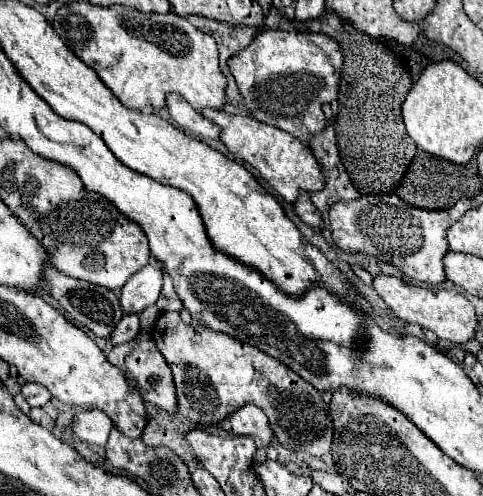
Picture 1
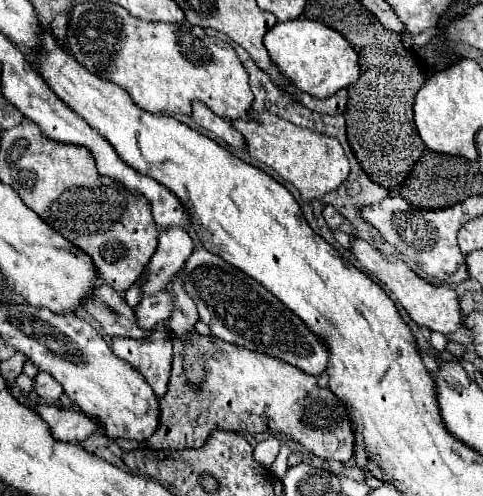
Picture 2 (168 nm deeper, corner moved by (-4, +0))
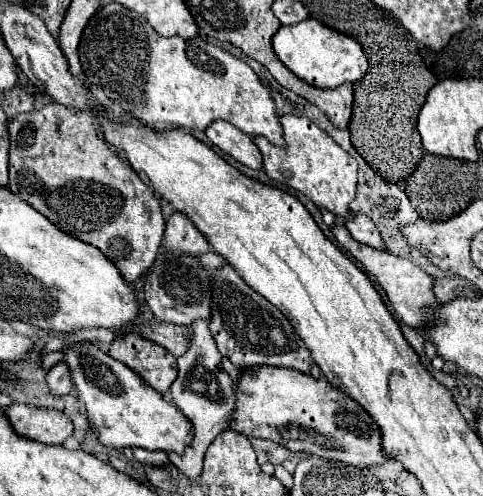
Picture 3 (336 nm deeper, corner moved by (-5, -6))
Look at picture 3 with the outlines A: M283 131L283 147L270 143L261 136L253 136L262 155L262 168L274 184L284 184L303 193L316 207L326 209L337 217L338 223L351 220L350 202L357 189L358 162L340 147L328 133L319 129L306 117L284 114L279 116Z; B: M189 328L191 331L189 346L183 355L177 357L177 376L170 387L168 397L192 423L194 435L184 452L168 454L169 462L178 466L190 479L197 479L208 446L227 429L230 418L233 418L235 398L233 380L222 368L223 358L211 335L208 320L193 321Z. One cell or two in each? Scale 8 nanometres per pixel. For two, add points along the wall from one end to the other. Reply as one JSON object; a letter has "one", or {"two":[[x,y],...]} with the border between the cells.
{"A":"one","B":"one"}

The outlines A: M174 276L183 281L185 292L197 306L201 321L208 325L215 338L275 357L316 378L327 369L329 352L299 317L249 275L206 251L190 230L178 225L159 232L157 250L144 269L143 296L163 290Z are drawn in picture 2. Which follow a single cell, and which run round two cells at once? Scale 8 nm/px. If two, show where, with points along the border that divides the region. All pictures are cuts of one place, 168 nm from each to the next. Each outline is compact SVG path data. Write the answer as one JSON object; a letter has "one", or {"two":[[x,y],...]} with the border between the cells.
{"A":{"two":[[196,241],[193,245],[192,253],[177,273],[178,276]]}}

